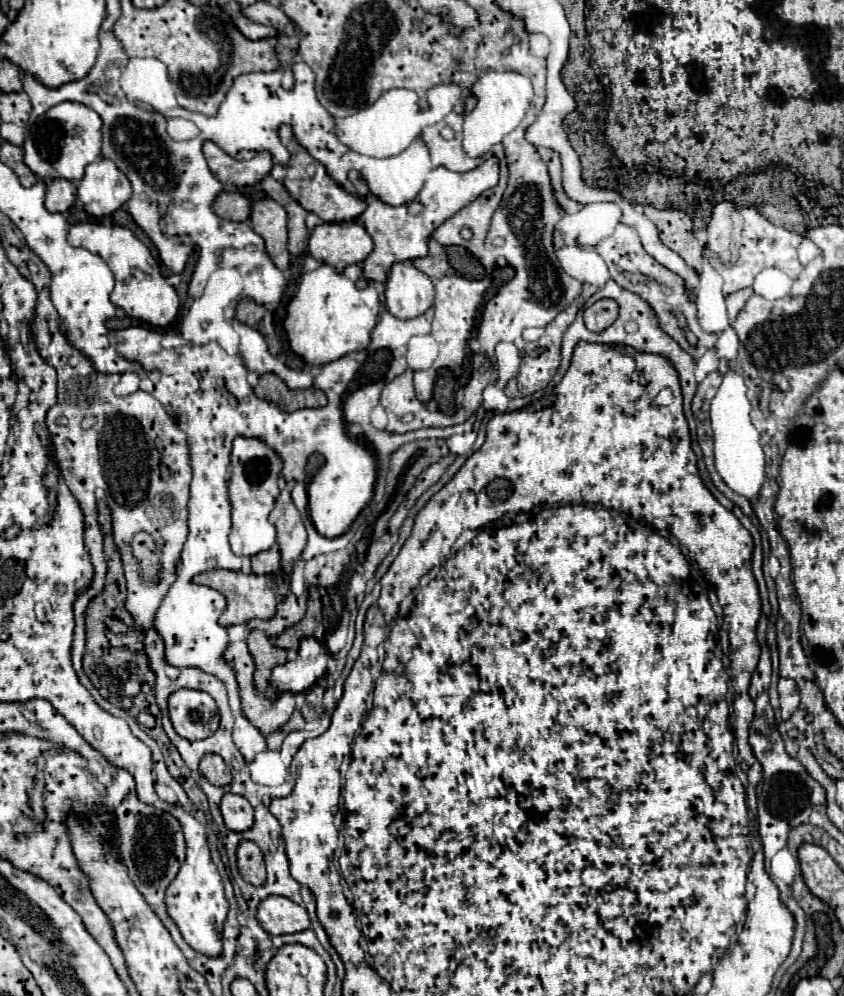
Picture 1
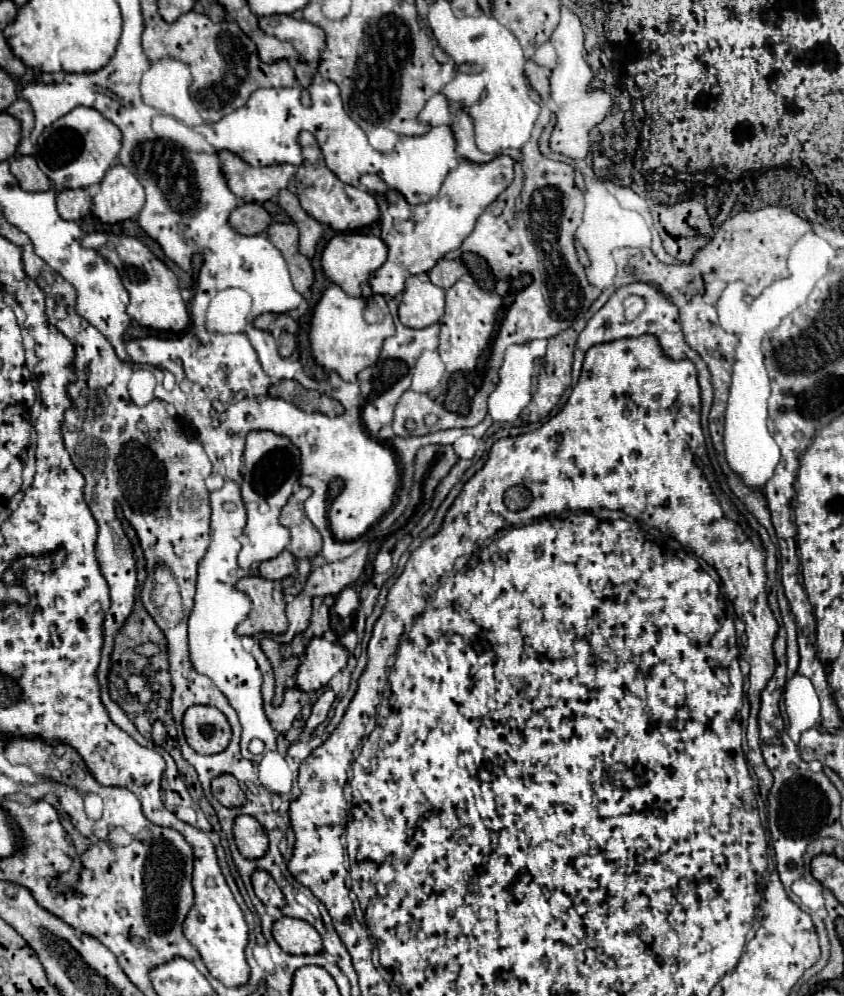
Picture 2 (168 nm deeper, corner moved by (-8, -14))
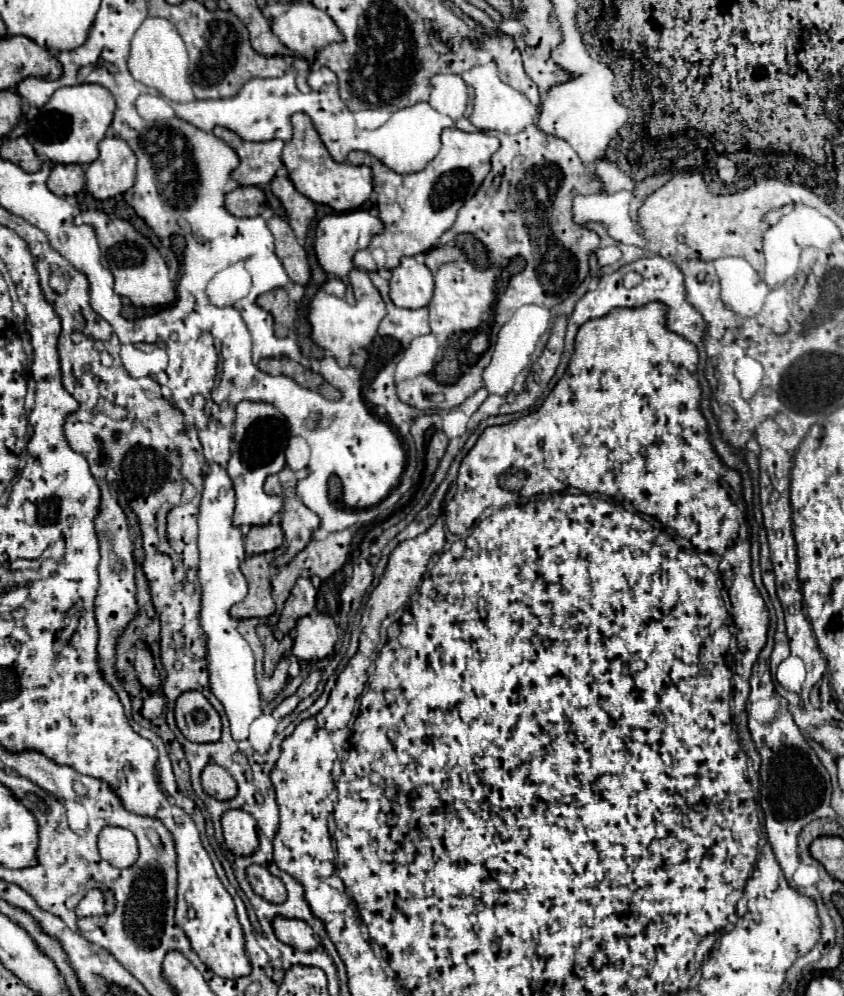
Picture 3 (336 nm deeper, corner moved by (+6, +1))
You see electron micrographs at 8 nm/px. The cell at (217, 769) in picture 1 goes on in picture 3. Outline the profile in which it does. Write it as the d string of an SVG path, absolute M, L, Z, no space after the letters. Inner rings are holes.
M208 764L202 770L202 788L216 800L230 800L236 796L236 780L218 764Z

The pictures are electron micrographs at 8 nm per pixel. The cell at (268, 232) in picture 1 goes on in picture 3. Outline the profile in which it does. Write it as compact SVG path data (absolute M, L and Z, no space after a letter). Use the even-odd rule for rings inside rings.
M280 216L270 218L266 224L268 224L270 232L274 234L274 240L276 240L276 250L274 252L280 258L286 274L290 276L290 280L294 284L302 284L304 286L310 280L310 268L308 268L306 252L296 242L290 224L284 218L280 218Z

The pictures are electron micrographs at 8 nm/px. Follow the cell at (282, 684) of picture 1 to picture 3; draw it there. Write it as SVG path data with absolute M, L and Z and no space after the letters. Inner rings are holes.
M308 614L296 624L296 638L292 654L298 660L320 660L326 658L338 640L336 622L324 614Z

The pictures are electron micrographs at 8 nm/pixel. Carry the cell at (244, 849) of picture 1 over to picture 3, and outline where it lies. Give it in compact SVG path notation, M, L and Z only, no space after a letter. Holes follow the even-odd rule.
M250 864L246 868L246 878L258 896L272 902L280 902L286 898L284 884L280 884L280 880L276 880L276 876L272 876L264 866Z

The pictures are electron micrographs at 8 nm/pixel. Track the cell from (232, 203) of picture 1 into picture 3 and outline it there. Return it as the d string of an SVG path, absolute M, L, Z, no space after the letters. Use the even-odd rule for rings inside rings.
M238 186L226 194L226 210L238 218L260 216L264 210L264 194L256 186Z

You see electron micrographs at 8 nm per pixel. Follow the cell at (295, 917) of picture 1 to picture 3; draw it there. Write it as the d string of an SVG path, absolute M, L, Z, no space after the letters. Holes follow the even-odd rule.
M276 916L272 920L272 928L274 928L274 934L280 942L290 944L296 950L310 952L312 948L316 948L320 944L320 938L314 934L314 930L304 920Z

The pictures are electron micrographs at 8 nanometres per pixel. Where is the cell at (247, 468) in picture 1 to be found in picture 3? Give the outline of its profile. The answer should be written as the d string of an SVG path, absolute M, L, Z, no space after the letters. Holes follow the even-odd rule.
M240 402L236 406L236 434L234 434L234 450L228 462L228 476L232 478L236 492L236 510L232 516L232 524L238 528L266 526L282 510L280 496L268 496L264 492L264 480L270 474L276 474L284 468L284 450L290 440L290 428L284 416L264 402Z

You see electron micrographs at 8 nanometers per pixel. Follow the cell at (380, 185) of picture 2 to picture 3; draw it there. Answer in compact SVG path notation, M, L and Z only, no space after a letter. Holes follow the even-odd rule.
M448 128L442 132L442 148L436 158L412 176L400 176L388 170L380 160L366 152L350 152L348 162L356 166L370 166L374 190L378 194L378 218L384 222L382 234L374 236L366 250L356 252L354 266L366 272L376 272L378 266L372 258L374 248L386 252L386 270L394 270L402 256L414 256L426 252L438 242L438 238L454 224L456 214L464 200L472 198L480 188L482 180L490 172L490 156L500 148L498 138L486 136L484 132L462 132L458 128Z

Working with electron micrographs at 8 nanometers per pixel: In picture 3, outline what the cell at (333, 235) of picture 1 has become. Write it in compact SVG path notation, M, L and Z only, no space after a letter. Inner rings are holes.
M354 210L354 212L346 212L346 214L330 214L324 216L318 226L316 226L316 238L314 238L314 250L318 256L318 262L322 266L324 272L338 276L340 280L346 282L348 272L354 268L352 266L352 256L362 250L368 248L370 240L382 232L382 222L380 218L364 212L364 210Z

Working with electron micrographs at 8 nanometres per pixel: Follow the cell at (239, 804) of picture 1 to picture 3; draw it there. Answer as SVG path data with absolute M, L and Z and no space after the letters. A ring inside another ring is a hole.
M226 810L222 814L226 846L236 856L250 856L258 848L258 828L252 814L244 810Z

